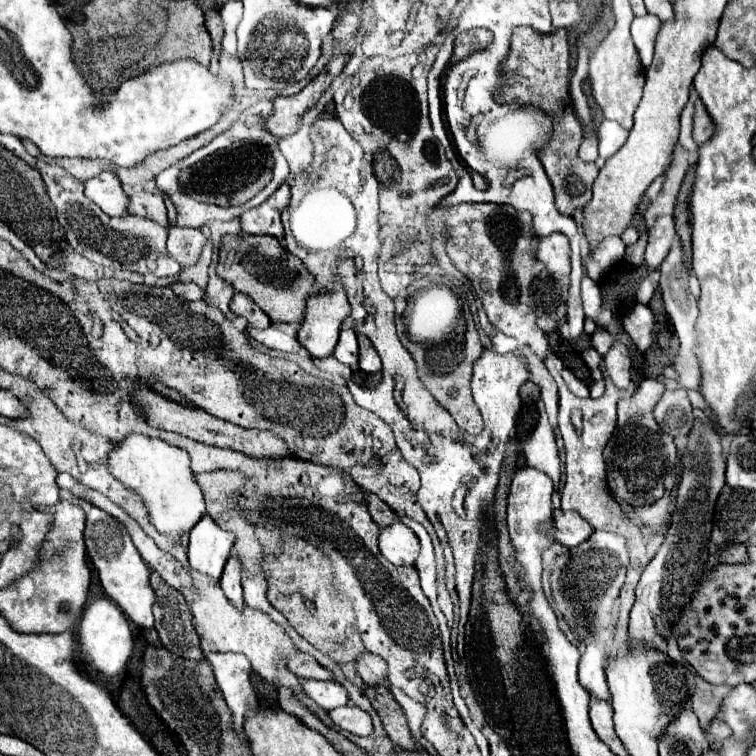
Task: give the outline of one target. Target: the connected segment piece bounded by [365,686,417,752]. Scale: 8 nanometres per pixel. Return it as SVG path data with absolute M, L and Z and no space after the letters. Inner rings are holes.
M367 686L365 694L369 696L373 708L379 712L381 722L391 738L391 742L401 748L401 750L417 750L417 744L409 732L403 708L397 704L397 700L393 698L393 694L389 692L389 688L385 686Z

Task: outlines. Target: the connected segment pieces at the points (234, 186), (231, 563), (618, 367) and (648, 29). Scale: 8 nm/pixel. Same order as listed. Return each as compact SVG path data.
M233 144L229 150L219 150L199 164L187 168L179 176L181 190L185 194L193 194L195 200L215 206L239 206L251 200L257 192L261 192L273 172L273 156L263 144Z
M231 556L225 564L223 576L221 576L221 588L225 596L237 606L243 606L243 588L241 588L241 560L237 556Z
M619 340L613 342L611 350L605 354L605 370L613 384L621 390L627 390L631 384L631 358L625 344Z
M647 14L643 18L635 18L631 24L631 36L633 36L633 42L637 46L639 60L641 60L643 68L651 66L655 38L657 38L659 28L661 28L661 20L657 16L651 16L651 14Z

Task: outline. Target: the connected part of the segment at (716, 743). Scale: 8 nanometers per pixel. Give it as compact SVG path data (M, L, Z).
M717 714L717 716L711 720L711 724L709 724L707 736L709 736L709 740L711 740L713 750L721 750L721 742L723 742L727 736L731 736L731 728L729 728L729 726L721 720L721 716Z

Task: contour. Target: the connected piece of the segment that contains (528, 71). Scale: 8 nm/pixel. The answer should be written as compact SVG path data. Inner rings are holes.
M519 26L513 30L511 52L507 62L503 64L503 72L507 74L507 86L499 100L533 104L553 118L553 136L549 140L549 146L539 152L539 160L545 166L545 172L555 188L557 208L563 214L573 214L577 208L583 208L591 200L591 186L599 174L599 168L591 162L583 162L577 154L583 130L573 114L573 104L569 96L569 74L537 74L537 34L525 32L533 32L533 28Z

